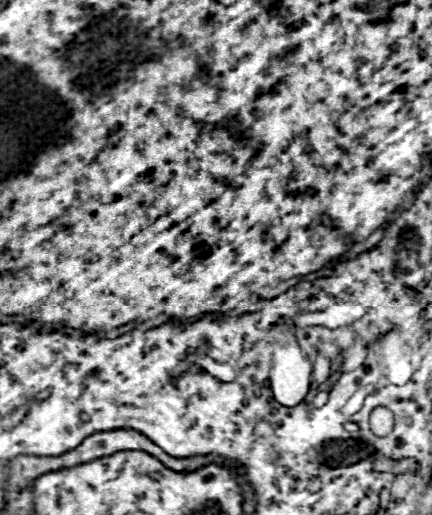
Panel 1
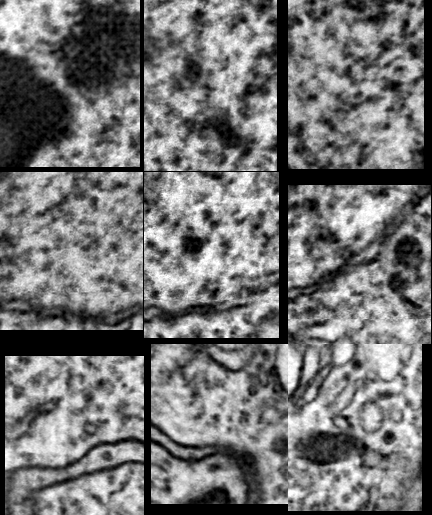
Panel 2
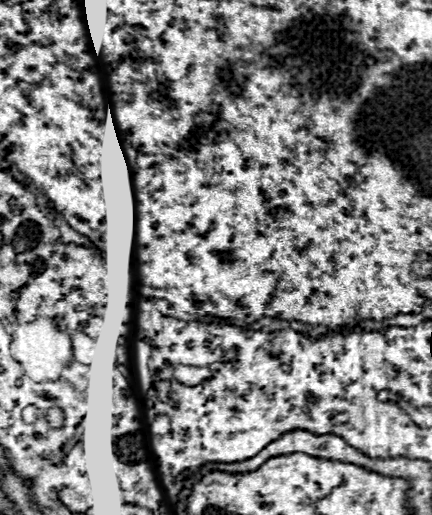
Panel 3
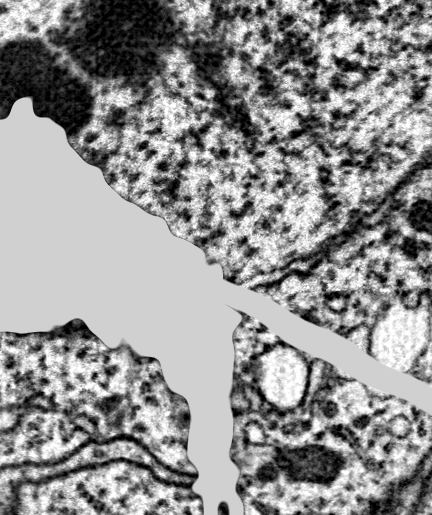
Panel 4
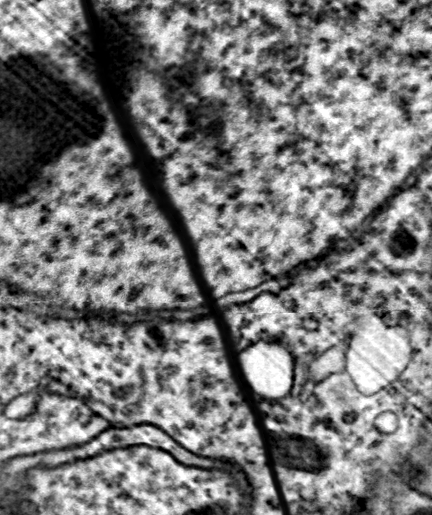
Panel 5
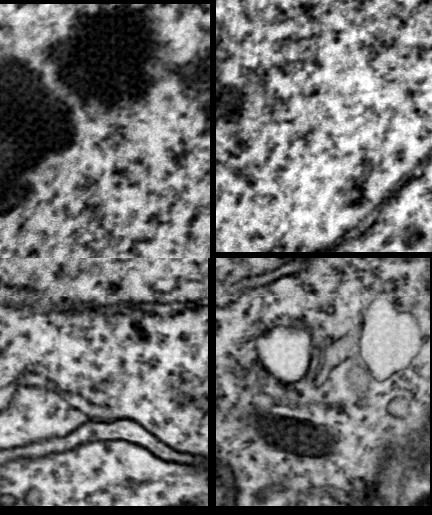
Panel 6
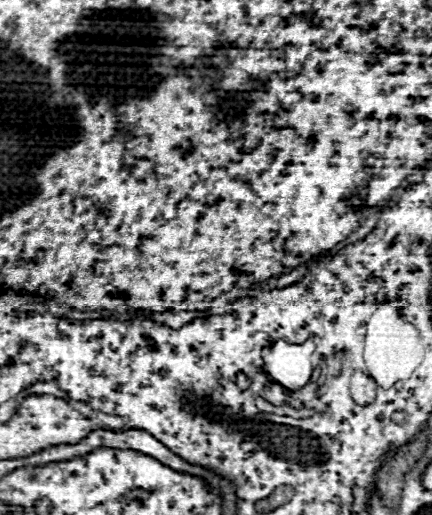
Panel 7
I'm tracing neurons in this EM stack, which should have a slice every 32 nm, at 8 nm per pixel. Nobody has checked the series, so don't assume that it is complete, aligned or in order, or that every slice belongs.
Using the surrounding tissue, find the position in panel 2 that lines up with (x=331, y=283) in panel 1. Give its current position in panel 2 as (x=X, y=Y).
(x=330, y=296)

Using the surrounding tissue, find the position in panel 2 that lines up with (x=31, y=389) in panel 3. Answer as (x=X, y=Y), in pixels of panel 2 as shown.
(x=392, y=388)

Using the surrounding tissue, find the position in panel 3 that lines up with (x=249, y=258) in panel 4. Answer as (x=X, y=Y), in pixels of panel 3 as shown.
(x=178, y=275)

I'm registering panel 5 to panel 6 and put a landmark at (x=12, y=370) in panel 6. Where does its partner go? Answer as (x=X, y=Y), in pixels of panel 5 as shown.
(x=35, y=376)

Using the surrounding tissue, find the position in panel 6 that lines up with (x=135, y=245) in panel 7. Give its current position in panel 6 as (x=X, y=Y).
(x=129, y=248)

